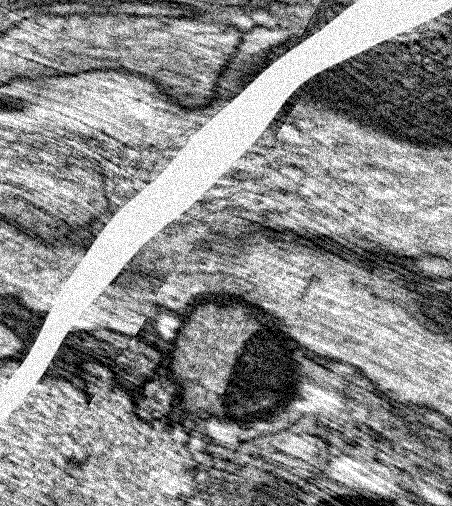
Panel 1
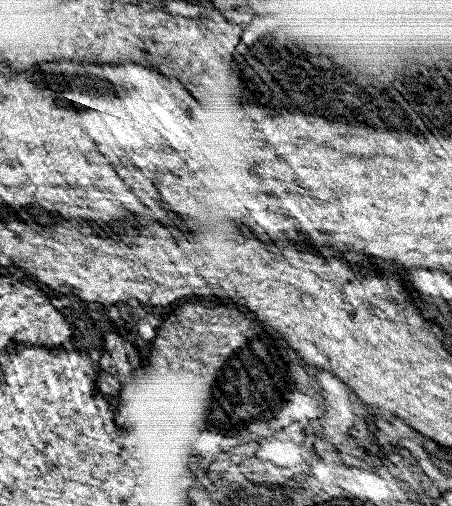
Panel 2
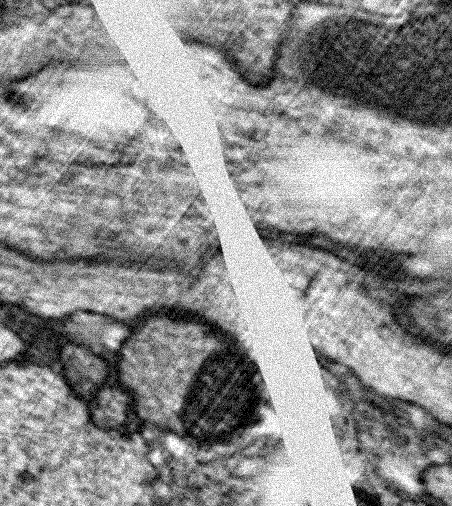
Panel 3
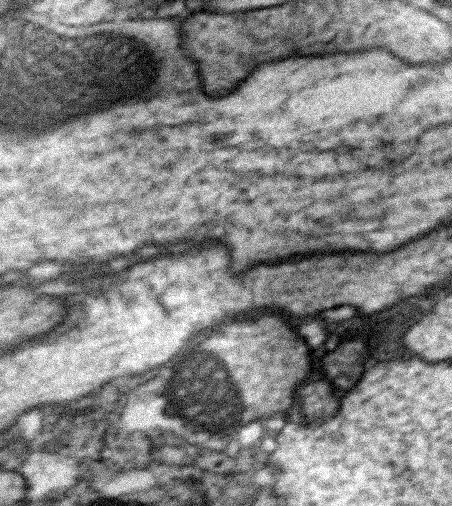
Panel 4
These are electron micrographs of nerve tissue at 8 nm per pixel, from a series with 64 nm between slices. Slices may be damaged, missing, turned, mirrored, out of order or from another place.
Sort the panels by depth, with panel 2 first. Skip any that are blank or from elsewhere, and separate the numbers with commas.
2, 1, 3, 4

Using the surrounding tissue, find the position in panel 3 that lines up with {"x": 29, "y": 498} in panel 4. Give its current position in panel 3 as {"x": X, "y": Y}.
{"x": 418, "y": 491}

